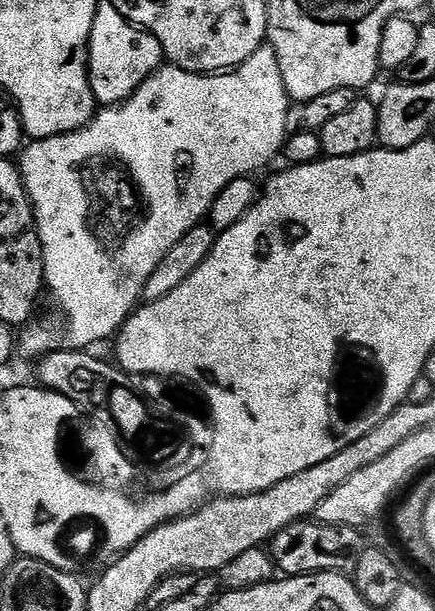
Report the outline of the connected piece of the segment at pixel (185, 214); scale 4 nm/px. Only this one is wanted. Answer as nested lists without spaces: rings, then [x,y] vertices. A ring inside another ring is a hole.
[[[265,43],[252,57],[245,59],[245,63],[241,63],[236,69],[222,73],[190,73],[179,69],[176,65],[164,64],[153,75],[149,75],[149,79],[145,79],[145,83],[141,83],[139,90],[129,100],[123,102],[122,105],[100,108],[91,118],[90,123],[84,125],[82,129],[72,133],[62,133],[56,137],[46,137],[44,141],[32,140],[22,150],[17,164],[19,172],[23,175],[23,186],[27,189],[27,198],[35,210],[35,226],[39,228],[39,238],[43,248],[45,289],[48,294],[51,292],[51,297],[55,300],[59,313],[45,318],[44,321],[32,320],[26,327],[18,330],[18,356],[20,358],[23,356],[25,360],[35,363],[40,357],[46,357],[48,353],[56,353],[58,349],[87,351],[95,347],[91,345],[105,340],[106,337],[114,338],[127,322],[127,318],[135,312],[140,304],[145,283],[149,283],[149,275],[153,275],[153,271],[157,271],[157,263],[161,263],[161,259],[165,259],[165,255],[169,255],[169,251],[173,251],[173,247],[177,247],[180,239],[193,226],[200,224],[210,214],[211,205],[217,199],[217,195],[221,195],[221,191],[225,191],[227,184],[238,177],[255,175],[258,169],[265,168],[278,153],[280,156],[284,152],[289,136],[287,116],[290,115],[291,108],[293,108],[293,102],[285,91],[285,79],[281,79],[281,66],[277,64],[277,55],[271,50],[270,44]],[[95,153],[115,153],[115,157],[123,157],[123,161],[127,161],[127,165],[131,165],[131,169],[135,169],[135,173],[121,173],[119,167],[107,159],[107,163],[103,163],[103,167],[91,169],[91,179],[87,179],[87,183],[83,183],[83,189],[79,189],[79,177],[75,177],[75,165],[79,165],[79,161],[83,161],[83,157],[94,157]],[[143,189],[147,189],[147,197],[151,197],[151,209],[148,212],[145,211],[147,203],[145,203]]]

